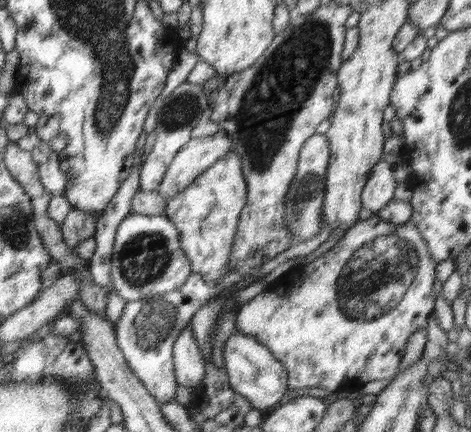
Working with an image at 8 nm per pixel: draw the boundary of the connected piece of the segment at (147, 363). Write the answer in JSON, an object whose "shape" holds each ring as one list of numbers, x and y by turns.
{"shape":[[194,273,188,276,180,289,150,297,147,301,126,302,122,309,115,327,117,346,130,369,159,405,173,401,176,396,177,381,173,370,172,351,176,337,180,335,180,330,184,330,188,323,191,323,194,313,220,293,218,288,213,288,211,283,204,281,199,273]]}

